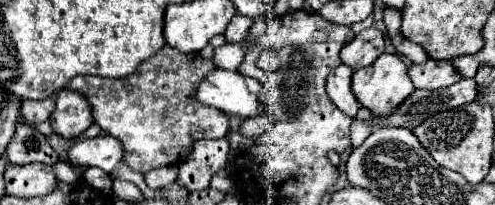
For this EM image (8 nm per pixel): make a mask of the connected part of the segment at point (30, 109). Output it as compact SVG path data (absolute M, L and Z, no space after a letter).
M44 98L44 100L24 100L22 102L22 118L30 124L40 124L50 120L52 112L54 112L54 98Z

